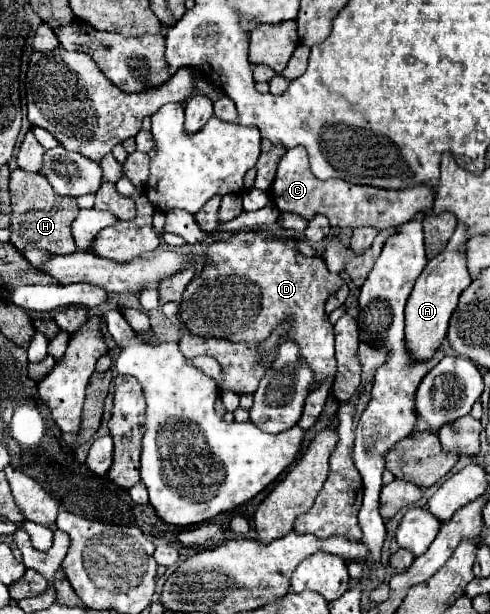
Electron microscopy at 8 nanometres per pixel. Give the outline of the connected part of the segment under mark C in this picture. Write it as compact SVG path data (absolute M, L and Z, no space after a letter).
M303 146L287 150L279 160L271 186L271 198L281 212L295 212L307 220L315 214L325 214L331 226L373 226L377 230L403 226L407 220L413 220L417 214L429 214L433 208L433 188L429 184L415 184L403 190L385 190L375 186L357 186L341 178L331 178L325 182L317 180L309 168Z

